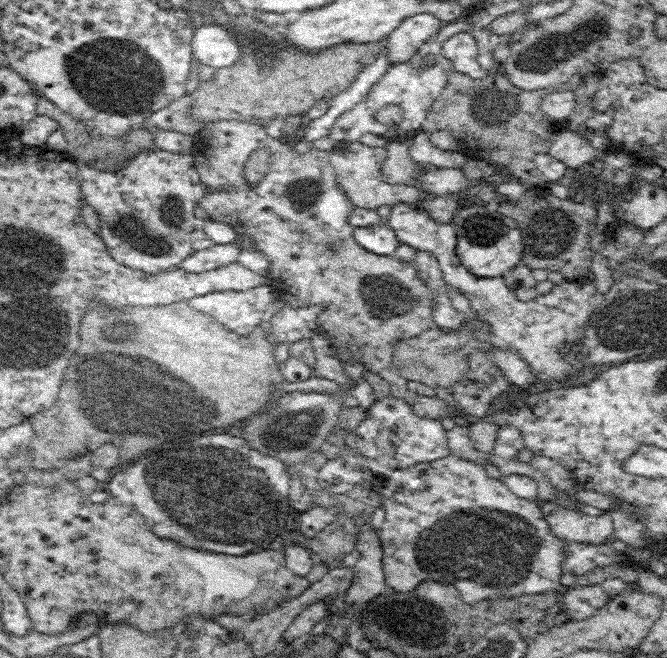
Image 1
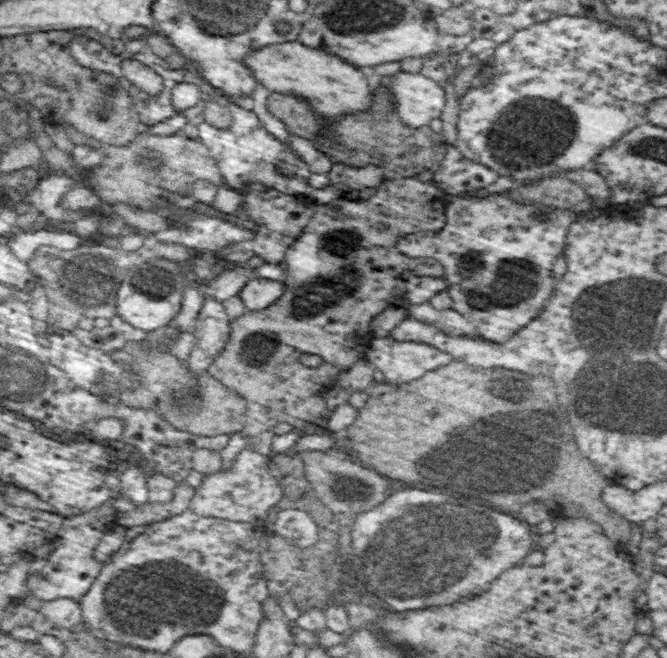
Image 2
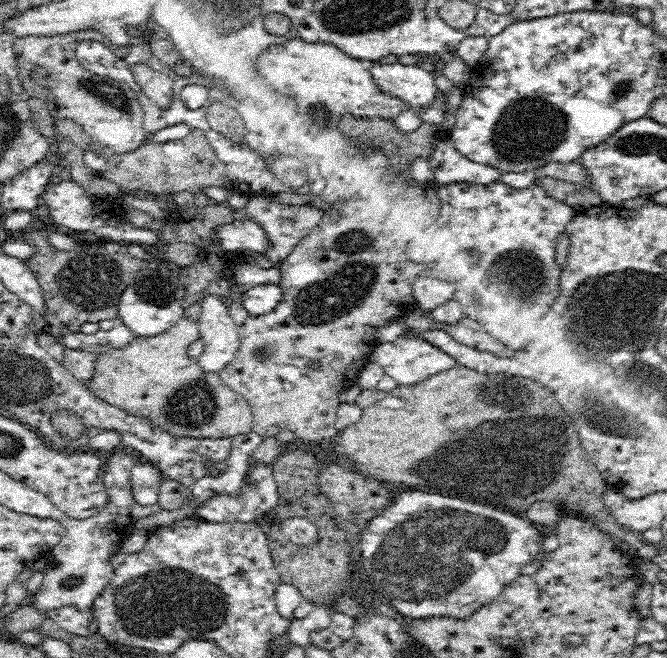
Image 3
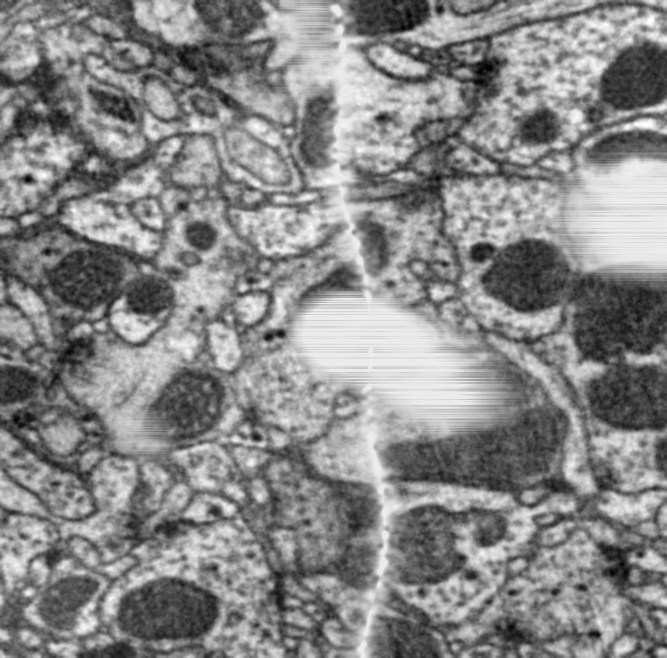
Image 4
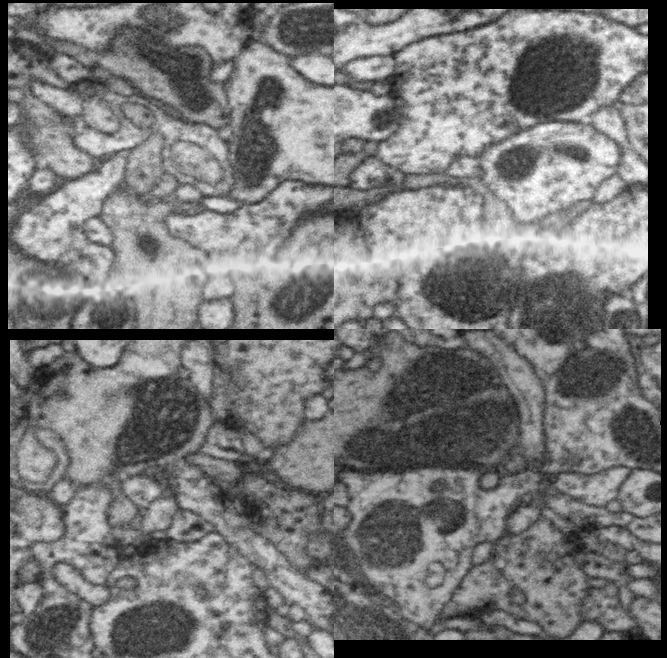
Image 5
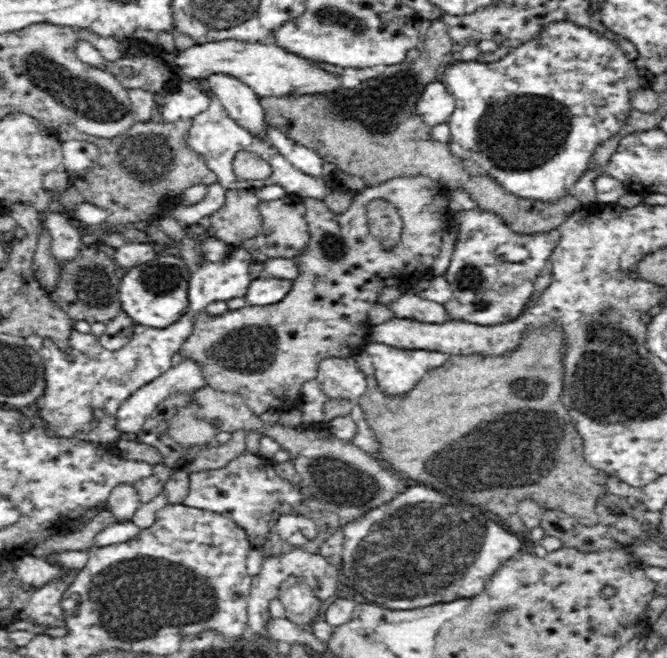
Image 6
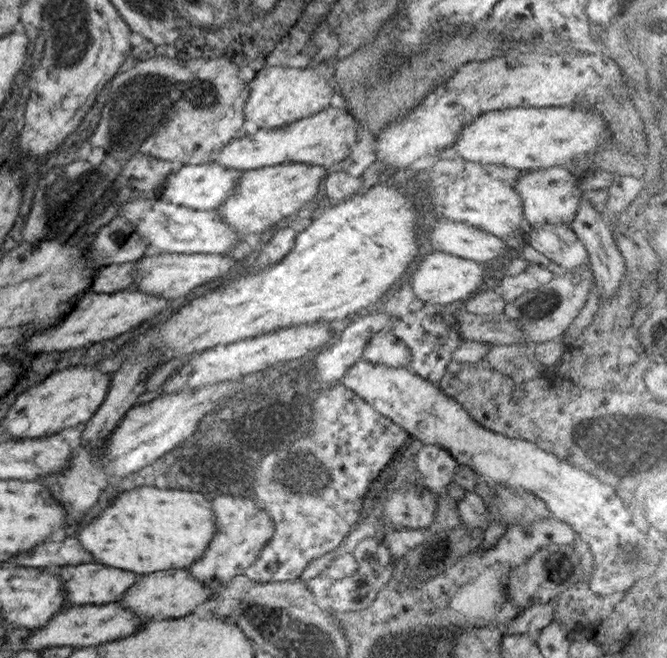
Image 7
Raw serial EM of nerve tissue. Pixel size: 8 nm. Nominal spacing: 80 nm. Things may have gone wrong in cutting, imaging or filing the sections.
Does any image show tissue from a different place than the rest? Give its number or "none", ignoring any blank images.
7

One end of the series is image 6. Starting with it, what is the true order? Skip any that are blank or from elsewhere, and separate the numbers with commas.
6, 1, 2, 3, 4, 5

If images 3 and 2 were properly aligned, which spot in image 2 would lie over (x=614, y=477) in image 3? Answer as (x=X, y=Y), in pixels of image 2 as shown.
(x=609, y=473)

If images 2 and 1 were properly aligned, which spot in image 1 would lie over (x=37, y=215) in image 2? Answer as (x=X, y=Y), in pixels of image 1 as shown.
(x=604, y=166)

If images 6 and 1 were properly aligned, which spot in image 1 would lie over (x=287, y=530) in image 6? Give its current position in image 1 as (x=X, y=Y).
(x=349, y=477)

